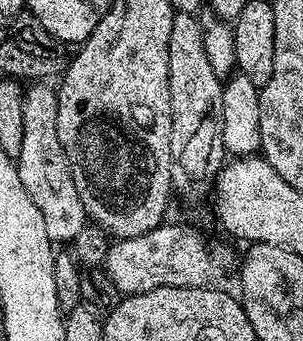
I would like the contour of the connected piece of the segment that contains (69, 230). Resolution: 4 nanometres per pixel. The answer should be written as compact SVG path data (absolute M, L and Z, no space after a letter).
M34 84L23 91L22 141L16 163L20 182L24 182L24 190L28 190L32 202L36 202L41 216L44 217L48 238L55 245L62 246L74 240L88 221L84 202L80 202L80 194L76 194L76 182L72 182L72 170L68 166L60 134L56 134L57 109L58 94L53 87Z

